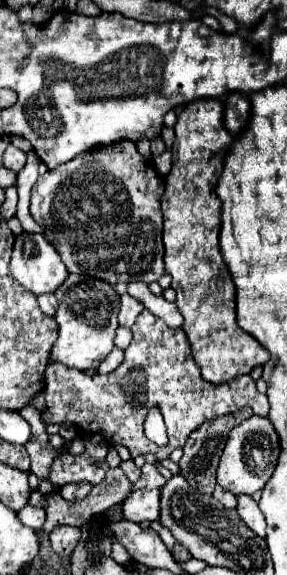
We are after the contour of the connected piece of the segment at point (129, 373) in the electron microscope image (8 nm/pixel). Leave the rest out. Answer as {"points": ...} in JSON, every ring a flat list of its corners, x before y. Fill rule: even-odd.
{"points":[[145,309,137,317,131,331,133,331,133,341,131,341,129,349,125,349,123,365,119,369,115,369,113,373,95,375,93,385,85,385,85,373,83,371,63,367,63,365,57,367,57,363,51,363,51,359,47,361,47,367,45,367,45,403,47,403,47,407,43,407,43,411,41,411,41,419,43,419,45,425,49,425,49,423,59,423,59,425,61,423,71,423,83,435,101,435,103,441,109,443,109,445,127,447,131,451,131,457,153,453,159,461,163,461,163,459,169,459,175,449,183,447,187,437,197,427,201,427,205,421,217,419,217,417,227,415,227,413,235,413,235,411,239,411,241,407,247,407,247,405,253,409,255,415,261,415,261,417,267,415,267,411,269,411,267,395,257,391,255,381,251,379,251,375,243,375,243,377,237,377,237,379,221,383,221,385,213,385,213,383,203,381,203,377,199,375,199,365,193,361,187,335,181,327,173,329,163,319,155,317,153,313,149,313],[151,407,159,407,161,415,165,419,167,433,169,433,169,443,165,447,159,447,159,445,151,443,143,433,143,421,145,421,145,415]]}

